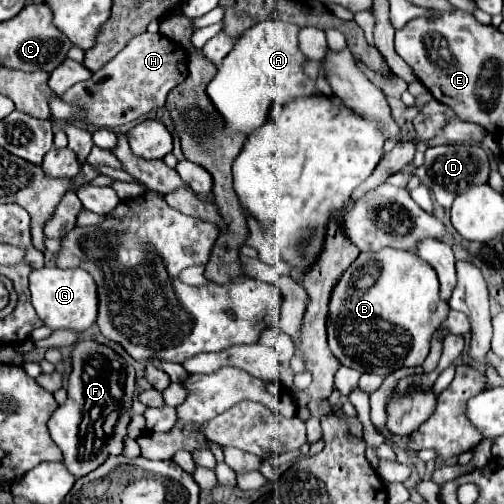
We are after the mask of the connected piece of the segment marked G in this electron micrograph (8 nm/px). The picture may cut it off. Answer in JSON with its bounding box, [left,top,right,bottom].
[29,267,97,333]

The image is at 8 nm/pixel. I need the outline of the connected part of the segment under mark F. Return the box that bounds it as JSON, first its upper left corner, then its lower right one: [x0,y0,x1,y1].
[47,339,137,479]

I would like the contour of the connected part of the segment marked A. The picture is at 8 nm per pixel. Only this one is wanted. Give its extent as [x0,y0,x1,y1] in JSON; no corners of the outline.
[207,21,315,135]

